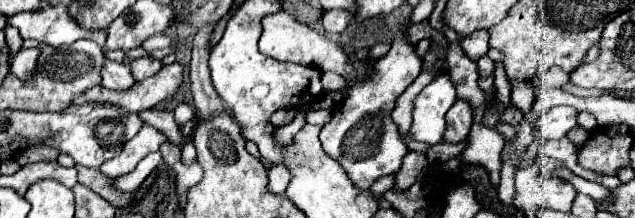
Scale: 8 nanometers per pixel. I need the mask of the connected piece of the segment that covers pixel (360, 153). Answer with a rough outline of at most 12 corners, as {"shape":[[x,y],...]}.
{"shape":[[395,35],[319,133],[357,189],[409,151],[391,119],[423,59]]}

